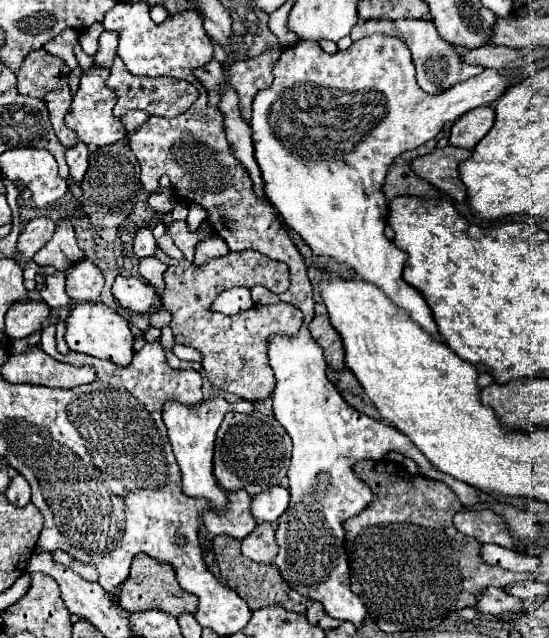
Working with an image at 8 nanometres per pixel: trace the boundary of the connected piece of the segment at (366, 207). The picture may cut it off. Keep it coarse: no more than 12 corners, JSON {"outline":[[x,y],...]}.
{"outline":[[298,41],[250,127],[264,195],[440,339],[384,235],[390,163],[496,103],[404,41]]}

